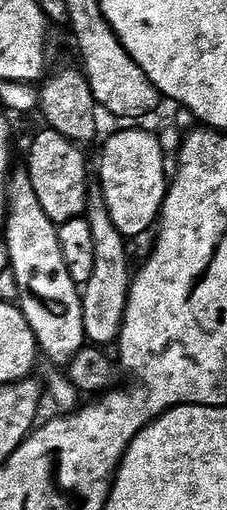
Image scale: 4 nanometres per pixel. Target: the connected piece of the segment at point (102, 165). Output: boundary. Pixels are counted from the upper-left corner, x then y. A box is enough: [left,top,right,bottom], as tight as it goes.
[97,128,168,238]

